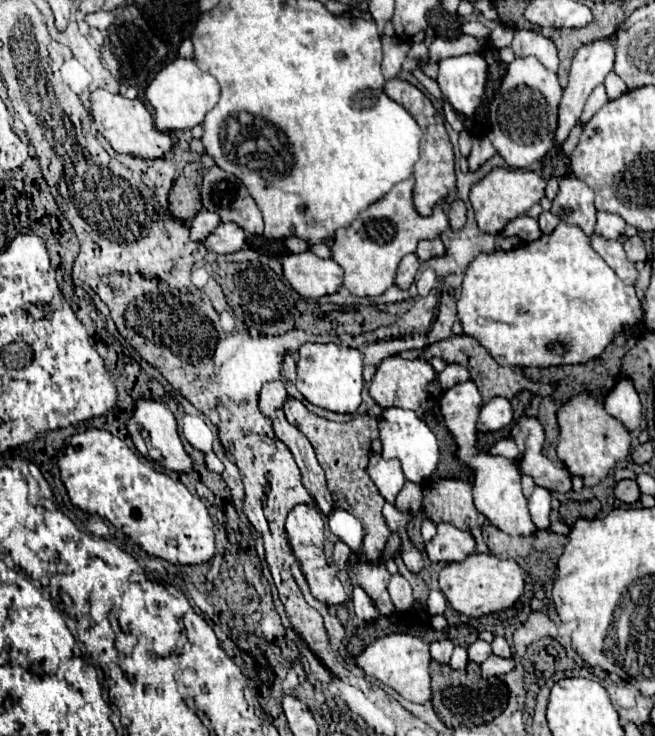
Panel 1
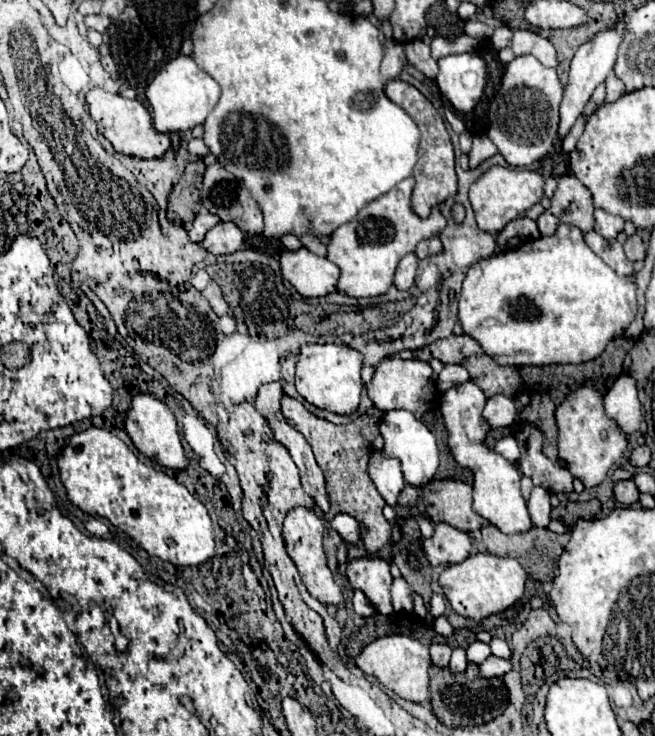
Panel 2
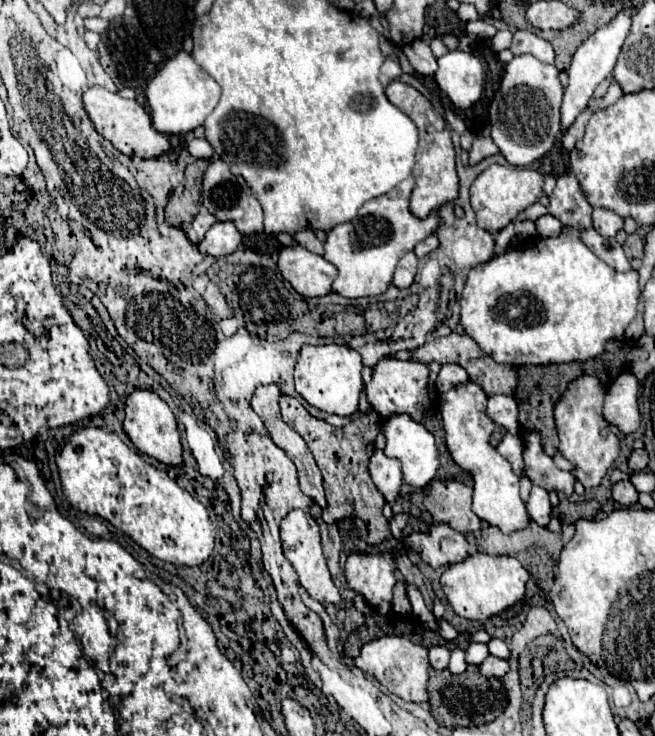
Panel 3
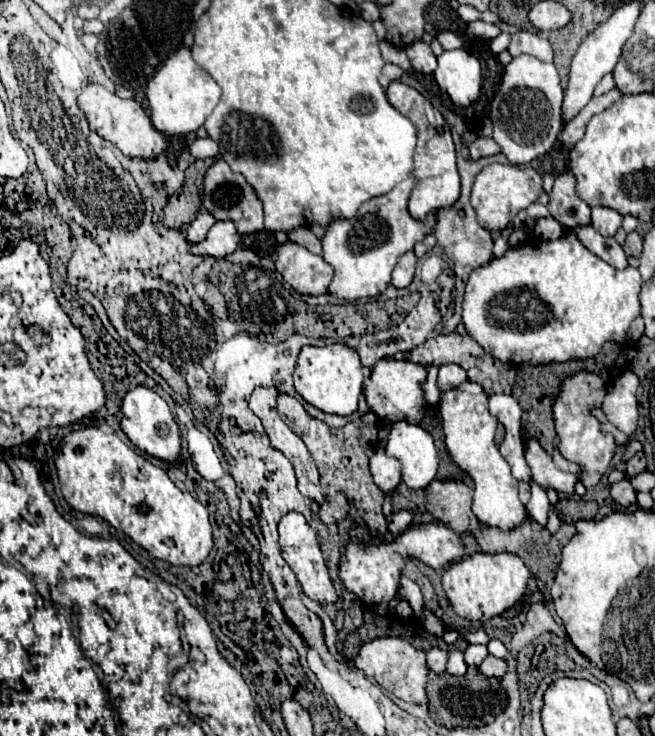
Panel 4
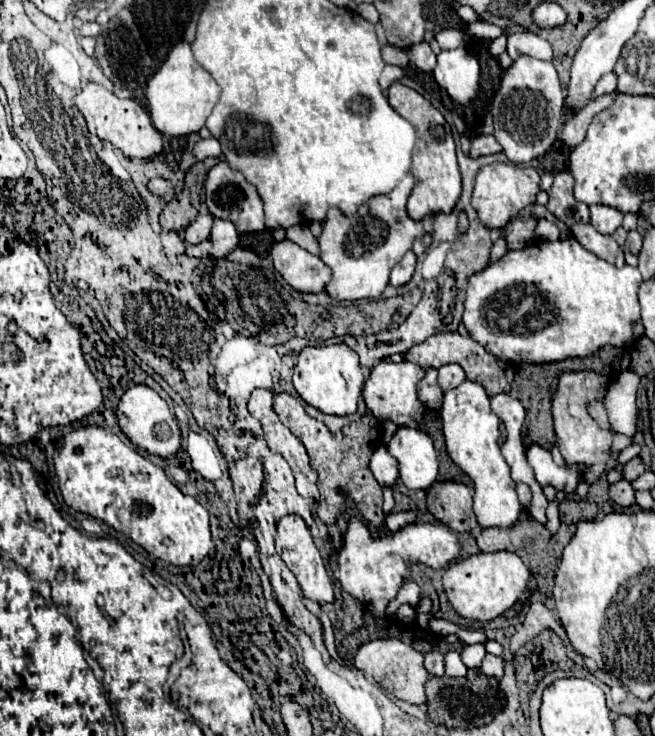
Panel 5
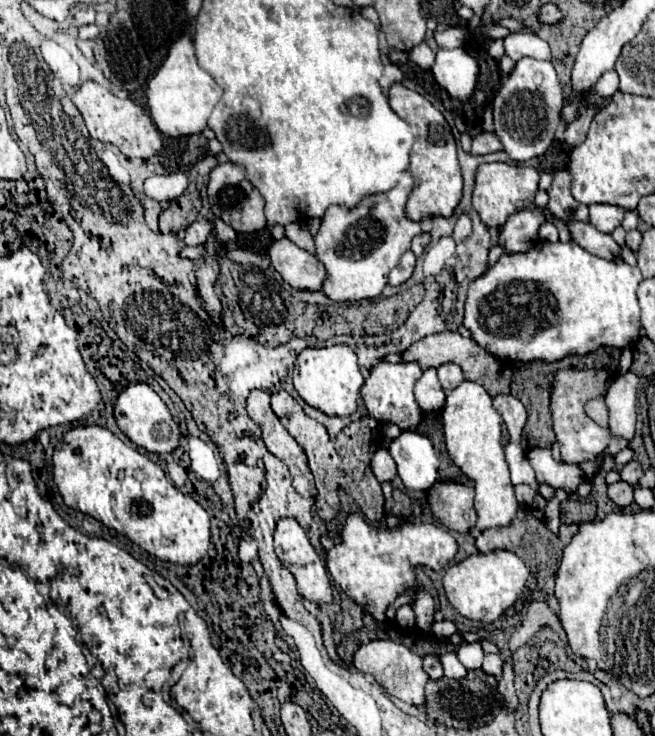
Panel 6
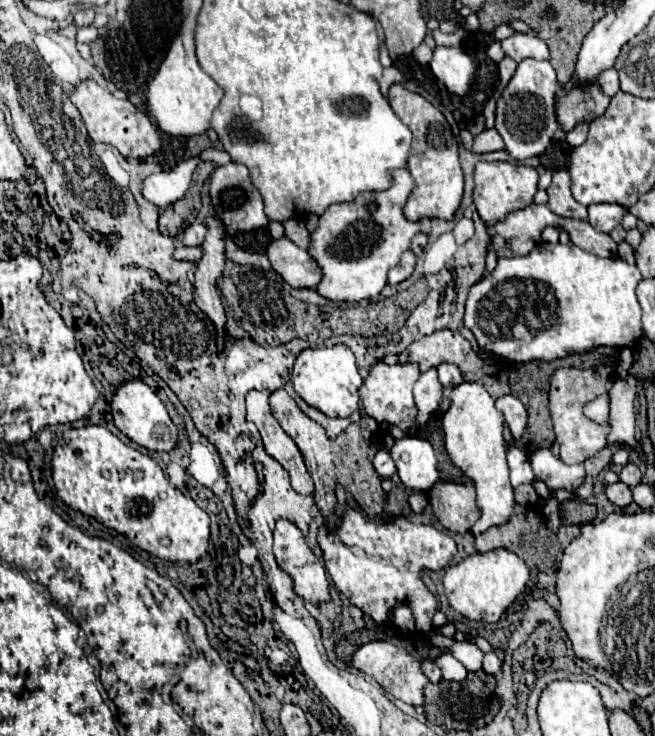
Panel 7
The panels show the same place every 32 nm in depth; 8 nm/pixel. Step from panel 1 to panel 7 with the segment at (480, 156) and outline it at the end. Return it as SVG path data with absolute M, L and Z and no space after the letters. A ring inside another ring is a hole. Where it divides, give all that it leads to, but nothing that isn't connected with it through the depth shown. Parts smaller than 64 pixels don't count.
M492 128L492 130L484 130L474 138L472 144L472 152L476 154L484 154L484 152L494 152L494 150L502 150L504 142L500 138L500 134Z

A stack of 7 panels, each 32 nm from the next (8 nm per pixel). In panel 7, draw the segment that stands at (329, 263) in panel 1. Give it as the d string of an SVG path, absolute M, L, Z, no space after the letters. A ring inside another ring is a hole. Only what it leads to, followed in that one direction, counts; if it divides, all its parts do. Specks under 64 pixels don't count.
M286 236L280 240L274 240L268 246L268 260L272 264L272 268L292 286L292 288L312 288L316 290L316 286L320 284L320 266L316 264L316 260L312 260L312 256L298 248L292 240L288 240Z

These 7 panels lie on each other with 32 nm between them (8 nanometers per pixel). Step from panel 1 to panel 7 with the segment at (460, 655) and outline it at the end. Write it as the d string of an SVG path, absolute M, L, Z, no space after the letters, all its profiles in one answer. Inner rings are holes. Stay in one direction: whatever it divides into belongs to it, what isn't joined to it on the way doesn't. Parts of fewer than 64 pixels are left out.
M450 652L442 654L440 658L436 658L436 664L440 666L444 680L456 680L456 682L460 682L460 680L466 678L466 668Z

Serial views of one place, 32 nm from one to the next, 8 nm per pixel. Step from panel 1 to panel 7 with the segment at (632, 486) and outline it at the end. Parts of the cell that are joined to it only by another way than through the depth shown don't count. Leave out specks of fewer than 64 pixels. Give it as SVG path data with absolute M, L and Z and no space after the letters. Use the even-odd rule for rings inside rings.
M622 482L610 484L606 494L608 494L608 500L614 502L616 506L620 506L620 508L624 508L624 506L628 506L632 502L632 490L626 484L622 484Z

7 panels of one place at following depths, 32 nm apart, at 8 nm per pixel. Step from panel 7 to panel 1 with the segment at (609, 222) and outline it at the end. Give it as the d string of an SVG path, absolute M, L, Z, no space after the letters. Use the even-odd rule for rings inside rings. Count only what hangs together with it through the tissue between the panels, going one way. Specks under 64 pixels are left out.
M598 212L594 234L606 240L618 240L624 234L624 228L626 228L626 222L620 216L610 214L610 212Z

